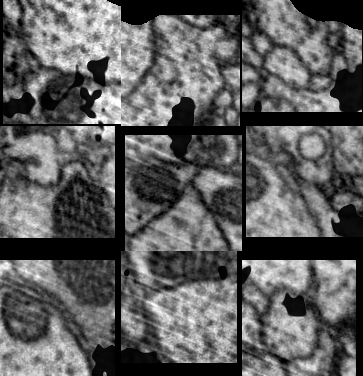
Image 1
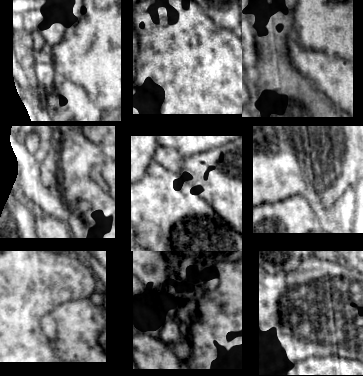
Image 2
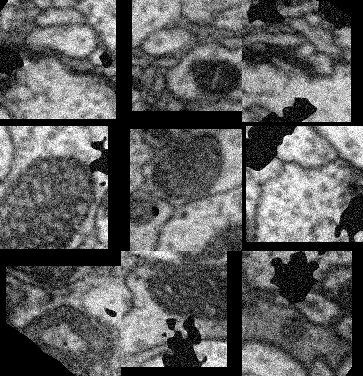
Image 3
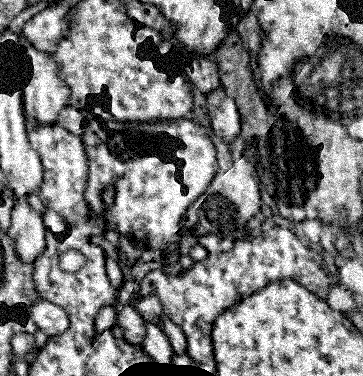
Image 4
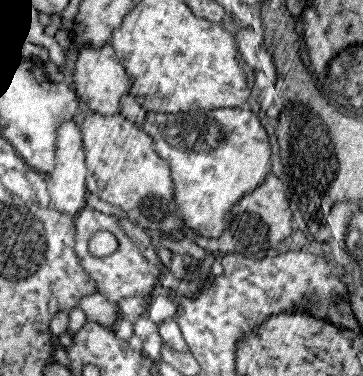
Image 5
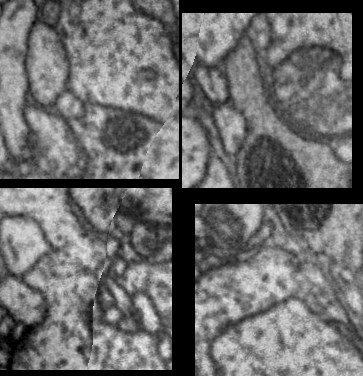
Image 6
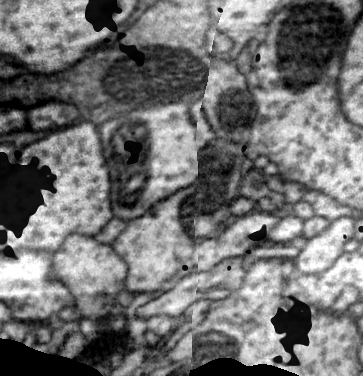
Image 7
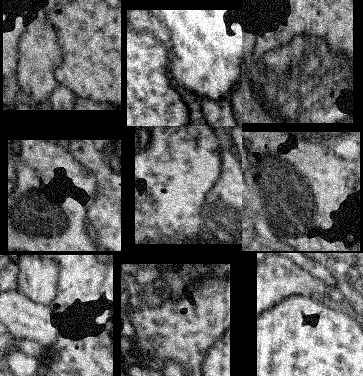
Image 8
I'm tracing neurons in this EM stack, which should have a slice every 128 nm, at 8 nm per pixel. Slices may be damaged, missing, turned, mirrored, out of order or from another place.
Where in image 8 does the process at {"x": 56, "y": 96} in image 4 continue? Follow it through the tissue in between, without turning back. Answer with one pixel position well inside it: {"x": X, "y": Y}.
{"x": 39, "y": 55}

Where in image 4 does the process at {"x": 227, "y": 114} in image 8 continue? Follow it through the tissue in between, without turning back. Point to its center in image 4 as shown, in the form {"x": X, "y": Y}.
{"x": 203, "y": 71}

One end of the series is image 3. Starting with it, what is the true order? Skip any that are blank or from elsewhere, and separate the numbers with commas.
3, 2, 7, 1, 5, 4, 6, 8

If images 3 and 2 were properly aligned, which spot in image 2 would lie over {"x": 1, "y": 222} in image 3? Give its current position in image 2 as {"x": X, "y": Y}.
{"x": 356, "y": 340}

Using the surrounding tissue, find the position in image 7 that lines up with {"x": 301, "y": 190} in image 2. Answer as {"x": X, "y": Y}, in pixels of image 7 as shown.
{"x": 192, "y": 98}

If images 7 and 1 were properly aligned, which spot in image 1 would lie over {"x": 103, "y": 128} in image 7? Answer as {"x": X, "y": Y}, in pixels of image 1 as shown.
{"x": 145, "y": 289}

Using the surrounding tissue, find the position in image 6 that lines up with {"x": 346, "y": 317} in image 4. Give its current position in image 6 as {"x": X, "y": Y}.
{"x": 349, "y": 337}

